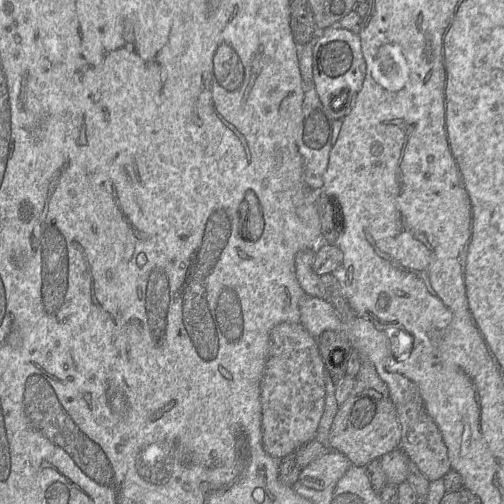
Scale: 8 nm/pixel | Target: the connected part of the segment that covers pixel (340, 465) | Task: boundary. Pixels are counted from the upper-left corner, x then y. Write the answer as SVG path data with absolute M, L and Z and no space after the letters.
M328 449L301 469L298 482L314 490L324 490L335 484L351 465L345 455Z

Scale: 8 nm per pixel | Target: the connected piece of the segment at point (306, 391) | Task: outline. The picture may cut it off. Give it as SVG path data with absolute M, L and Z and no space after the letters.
M283 322L271 330L260 389L262 445L268 455L282 459L315 439L325 404L324 363L316 338L300 323Z

